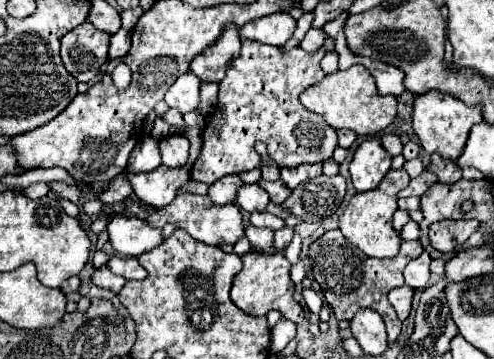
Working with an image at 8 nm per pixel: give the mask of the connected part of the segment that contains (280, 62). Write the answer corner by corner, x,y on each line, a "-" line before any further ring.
243,40
239,58
235,58
219,84
217,108
205,120
203,146
193,164
191,178
211,184
227,174
261,168
261,154
255,150
257,142
267,146
269,158
279,168
295,168
331,158
337,146
335,130
327,122
319,122
319,116
299,102
299,94
325,76
319,66
323,54
323,46
317,52
305,52
301,46
283,52
281,46

